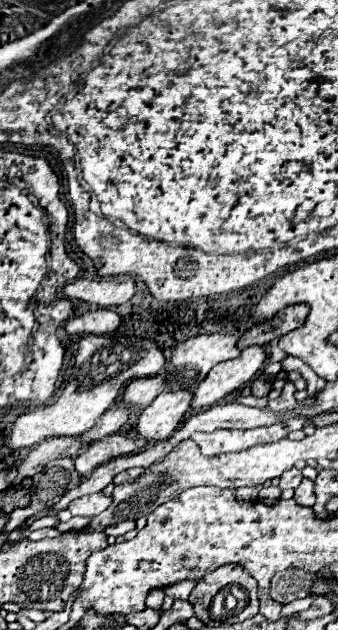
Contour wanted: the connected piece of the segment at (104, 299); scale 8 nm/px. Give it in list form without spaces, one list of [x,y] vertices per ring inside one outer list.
[[[128,275],[112,279],[74,279],[64,287],[64,295],[68,299],[80,299],[98,307],[122,305],[132,299],[134,293],[136,285]]]

